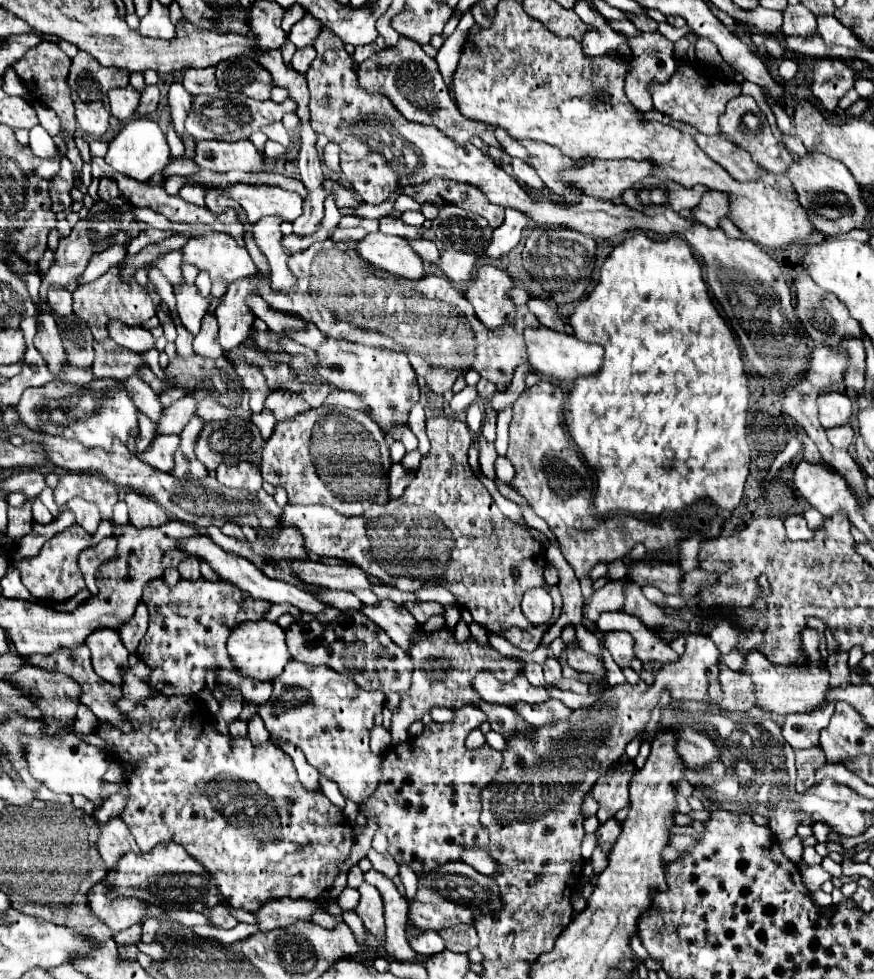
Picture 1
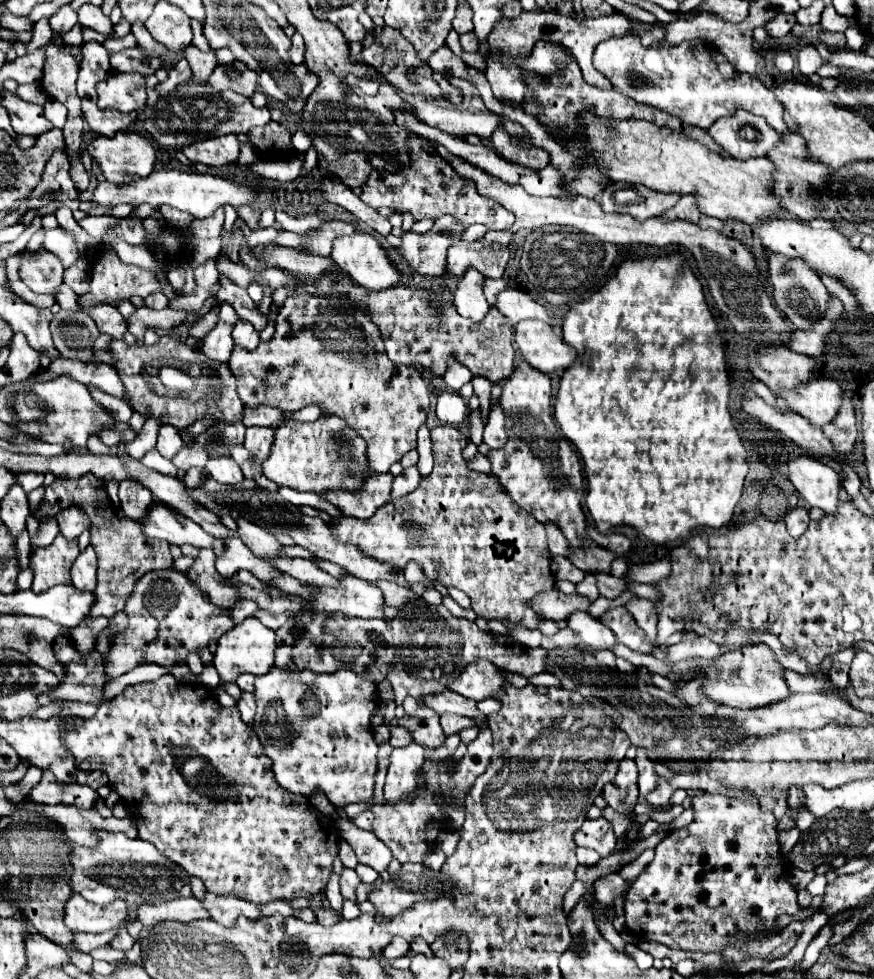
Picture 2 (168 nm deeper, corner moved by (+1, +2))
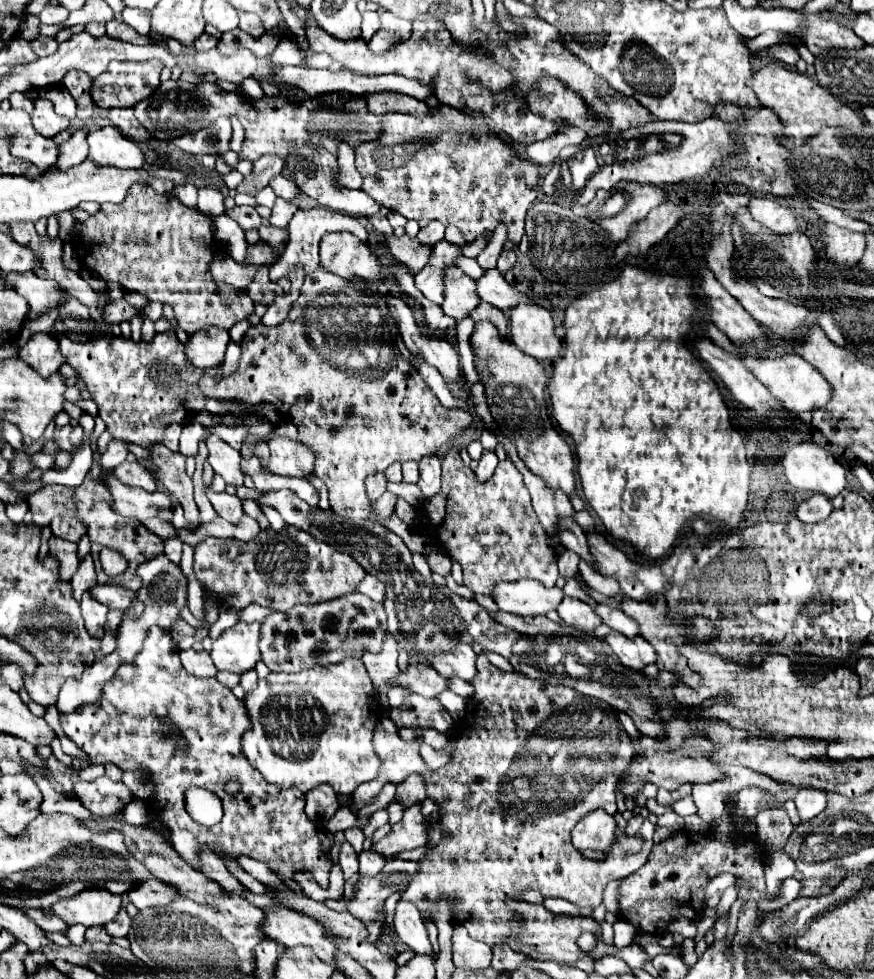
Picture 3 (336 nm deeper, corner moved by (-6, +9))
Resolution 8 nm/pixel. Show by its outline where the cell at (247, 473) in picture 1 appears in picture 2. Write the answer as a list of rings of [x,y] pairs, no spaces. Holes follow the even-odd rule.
[[[221,456],[217,460],[209,460],[207,464],[207,472],[211,474],[211,478],[215,478],[221,484],[241,484],[245,480],[241,468],[235,464],[235,460],[231,456]]]

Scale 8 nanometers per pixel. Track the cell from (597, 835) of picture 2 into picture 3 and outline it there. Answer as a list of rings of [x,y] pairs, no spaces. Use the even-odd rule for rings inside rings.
[[[596,809],[580,819],[572,829],[572,845],[578,851],[608,851],[616,839],[616,821],[604,809]]]

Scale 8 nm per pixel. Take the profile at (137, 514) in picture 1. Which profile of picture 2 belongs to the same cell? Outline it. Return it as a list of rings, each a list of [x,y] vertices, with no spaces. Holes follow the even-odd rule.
[[[123,480],[119,484],[119,500],[121,500],[123,512],[129,518],[141,522],[149,514],[149,508],[153,504],[153,494],[137,480]]]

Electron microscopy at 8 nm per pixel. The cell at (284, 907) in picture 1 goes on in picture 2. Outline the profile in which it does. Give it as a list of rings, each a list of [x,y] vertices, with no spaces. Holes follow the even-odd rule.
[[[207,894],[203,900],[205,908],[211,912],[211,918],[221,926],[235,926],[239,916],[247,916],[249,920],[261,918],[261,906],[235,898],[235,896],[215,896]]]

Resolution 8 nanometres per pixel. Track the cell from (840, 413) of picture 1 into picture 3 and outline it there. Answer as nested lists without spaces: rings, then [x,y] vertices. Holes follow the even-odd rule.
[[[796,355],[760,357],[760,361],[752,367],[752,373],[766,385],[772,397],[792,413],[804,413],[804,417],[810,417],[812,409],[820,409],[828,403],[830,397],[828,381],[824,381],[824,377],[820,377],[820,371],[812,369],[812,365],[808,365],[802,357]]]

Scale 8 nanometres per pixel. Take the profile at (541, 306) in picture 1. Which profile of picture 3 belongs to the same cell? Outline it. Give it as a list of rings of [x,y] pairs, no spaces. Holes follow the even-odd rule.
[[[498,269],[486,271],[478,281],[476,281],[476,293],[482,301],[498,307],[500,311],[512,309],[512,305],[518,305],[520,301],[530,301],[526,295],[518,293],[500,273]]]

